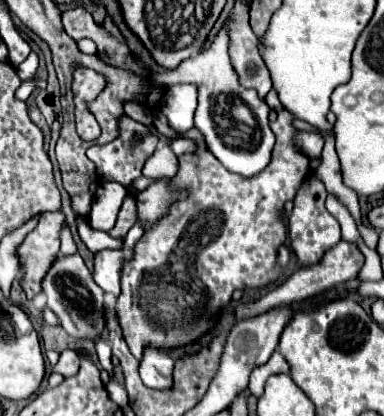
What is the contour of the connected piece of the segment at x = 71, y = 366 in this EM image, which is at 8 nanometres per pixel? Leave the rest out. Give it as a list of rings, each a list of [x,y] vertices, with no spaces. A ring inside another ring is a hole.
[[[64,349],[62,353],[60,353],[60,359],[58,359],[58,363],[54,365],[54,373],[60,373],[62,377],[72,377],[72,375],[76,375],[78,373],[78,367],[80,367],[80,363],[78,363],[80,359],[78,359],[78,353],[76,351],[72,351],[72,349]]]

